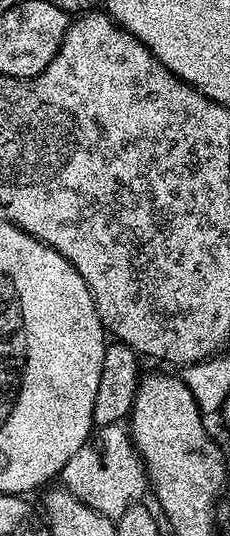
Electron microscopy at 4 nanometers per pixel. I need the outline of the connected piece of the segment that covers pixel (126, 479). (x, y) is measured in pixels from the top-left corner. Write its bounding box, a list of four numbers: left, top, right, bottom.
[60,424,148,518]

